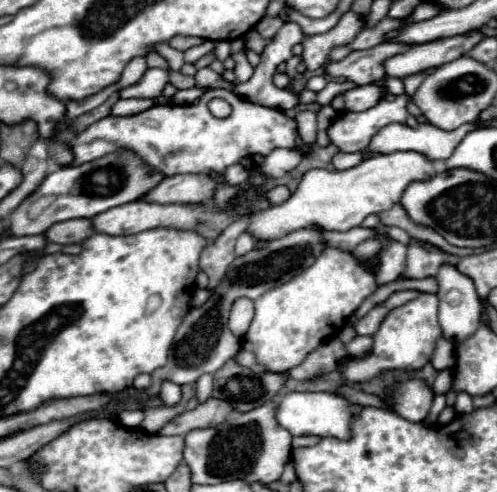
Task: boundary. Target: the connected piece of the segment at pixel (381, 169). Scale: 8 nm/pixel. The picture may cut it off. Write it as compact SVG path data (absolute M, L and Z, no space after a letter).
M384 154L376 158L362 160L356 168L350 170L308 170L290 196L288 202L276 208L260 210L252 216L248 232L254 238L274 240L282 238L300 228L312 228L320 224L324 230L350 230L360 226L366 216L380 214L390 210L394 204L400 202L402 192L412 182L426 182L436 174L434 162L428 158L420 158L420 154Z

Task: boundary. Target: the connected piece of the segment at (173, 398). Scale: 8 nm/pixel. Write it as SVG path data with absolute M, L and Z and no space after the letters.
M166 382L166 386L162 386L162 400L168 406L174 406L176 402L180 402L180 386Z

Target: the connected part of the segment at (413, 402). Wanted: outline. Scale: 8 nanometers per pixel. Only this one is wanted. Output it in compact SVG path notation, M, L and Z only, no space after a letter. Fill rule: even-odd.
M408 380L398 384L390 398L394 412L410 422L424 422L434 400L434 392L424 380Z

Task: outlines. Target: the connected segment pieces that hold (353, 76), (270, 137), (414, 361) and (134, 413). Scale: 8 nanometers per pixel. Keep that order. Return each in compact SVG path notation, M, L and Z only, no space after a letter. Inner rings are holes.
M382 42L382 44L378 44L374 48L368 48L368 50L350 52L340 62L330 62L326 66L326 72L332 78L344 76L358 86L378 82L386 76L384 68L382 68L382 62L386 58L396 56L396 54L404 54L404 50L410 50L412 46L414 44L404 44L404 42Z
M208 90L200 98L200 104L154 104L152 108L126 118L106 116L88 126L84 132L70 138L66 144L74 156L70 166L80 166L84 162L102 158L104 154L126 148L134 152L152 172L160 172L162 176L170 178L176 174L224 172L228 166L242 162L242 158L246 156L264 156L276 148L292 150L292 146L296 146L296 140L296 118L288 118L282 110L246 102L228 90ZM212 98L224 98L226 102L230 102L232 114L222 120L214 118L208 110L208 102Z
M420 294L416 300L410 300L398 308L392 308L382 320L380 330L372 336L374 338L372 350L360 358L348 358L340 366L346 382L364 384L380 376L384 370L402 370L402 372L422 370L432 360L436 342L442 338L436 310L438 310L436 294Z
M124 410L118 414L118 418L126 428L136 428L144 420L144 412L142 410Z

